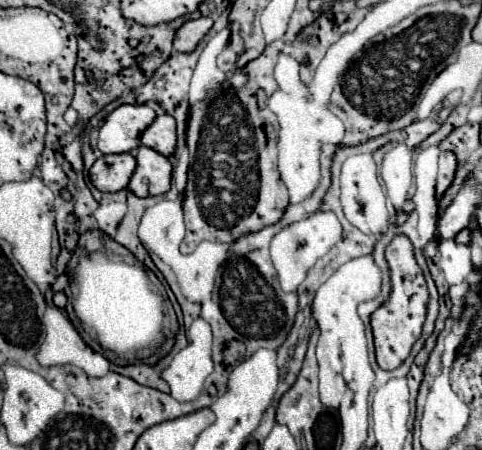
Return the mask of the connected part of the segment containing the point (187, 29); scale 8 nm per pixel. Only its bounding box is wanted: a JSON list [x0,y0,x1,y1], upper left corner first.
[174,17,212,51]

